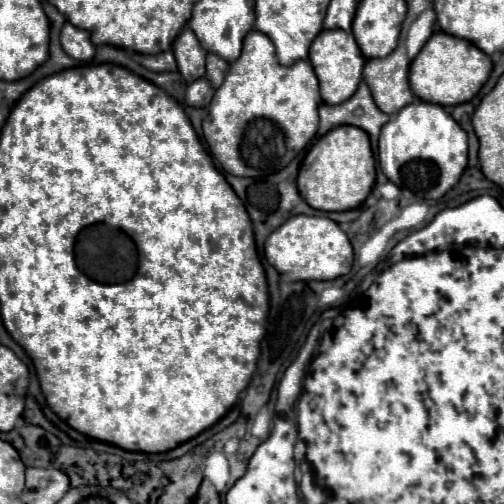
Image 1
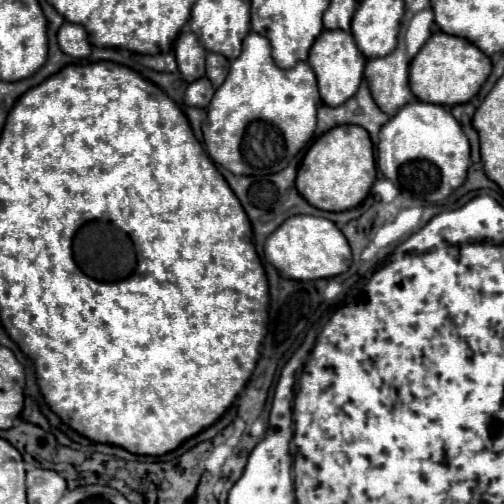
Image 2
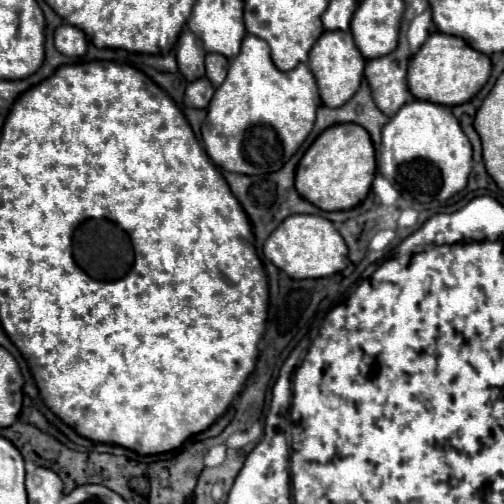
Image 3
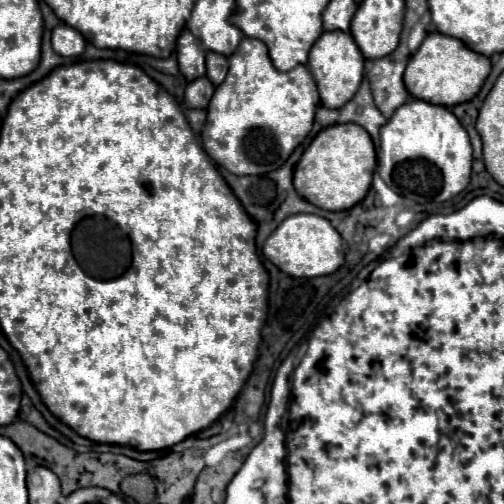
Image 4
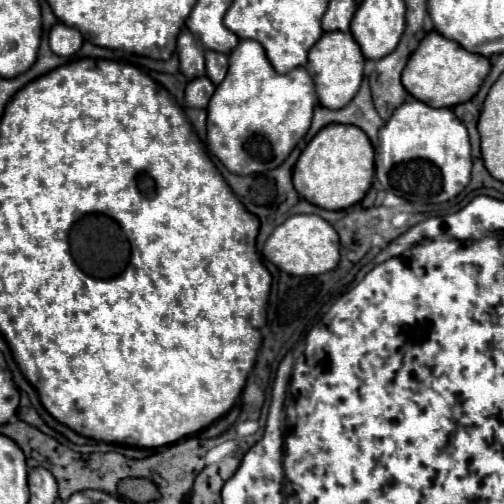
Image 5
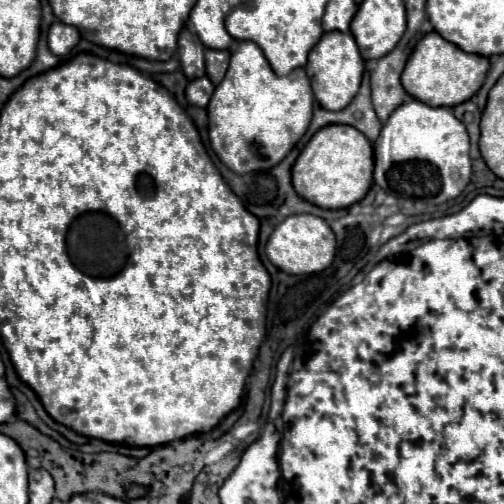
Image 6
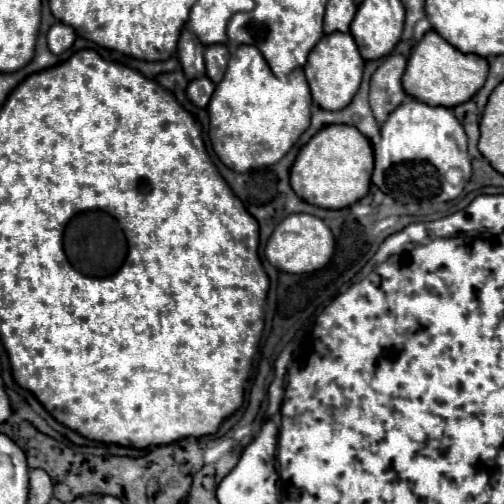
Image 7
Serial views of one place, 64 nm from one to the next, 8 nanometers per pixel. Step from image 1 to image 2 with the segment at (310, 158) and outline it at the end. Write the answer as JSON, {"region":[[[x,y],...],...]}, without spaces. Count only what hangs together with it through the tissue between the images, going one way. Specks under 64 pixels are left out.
{"region":[[[344,124],[322,134],[306,152],[296,178],[298,192],[318,210],[344,212],[362,204],[376,180],[376,162],[370,136],[364,128]]]}

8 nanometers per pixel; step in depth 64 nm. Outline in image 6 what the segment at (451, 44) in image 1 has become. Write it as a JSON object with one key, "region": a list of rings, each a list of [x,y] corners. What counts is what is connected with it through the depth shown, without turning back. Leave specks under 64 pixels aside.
{"region":[[[428,32],[414,48],[404,72],[402,72],[402,86],[404,90],[428,104],[428,106],[458,106],[470,100],[486,80],[488,72],[488,58],[468,54],[456,48],[452,42],[444,40],[438,32]]]}

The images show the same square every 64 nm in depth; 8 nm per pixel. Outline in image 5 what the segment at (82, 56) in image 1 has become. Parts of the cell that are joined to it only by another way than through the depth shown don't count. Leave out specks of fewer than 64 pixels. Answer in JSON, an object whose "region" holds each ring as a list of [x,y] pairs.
{"region":[[[62,22],[54,24],[50,30],[50,48],[56,56],[72,56],[82,46],[80,30],[66,26]]]}

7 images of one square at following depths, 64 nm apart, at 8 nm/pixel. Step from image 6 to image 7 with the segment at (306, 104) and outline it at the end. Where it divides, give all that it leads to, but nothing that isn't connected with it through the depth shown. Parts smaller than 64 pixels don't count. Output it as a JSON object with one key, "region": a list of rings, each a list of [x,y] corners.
{"region":[[[240,46],[208,104],[212,148],[220,162],[234,172],[276,164],[310,126],[310,104],[310,88],[302,68],[280,80],[270,72],[258,48]]]}

